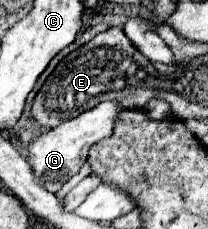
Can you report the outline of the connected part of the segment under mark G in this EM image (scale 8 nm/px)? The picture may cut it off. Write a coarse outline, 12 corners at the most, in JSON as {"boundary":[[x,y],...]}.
{"boundary":[[100,102],[34,136],[28,162],[48,192],[80,172],[122,106]]}

